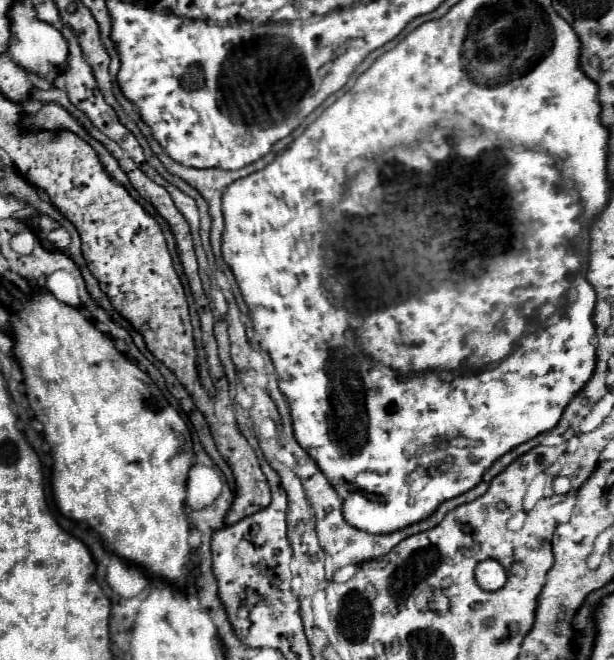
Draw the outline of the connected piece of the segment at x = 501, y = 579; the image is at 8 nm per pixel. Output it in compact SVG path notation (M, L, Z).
M483 560L475 568L475 578L483 590L497 592L505 586L507 574L505 574L505 568L497 560Z

